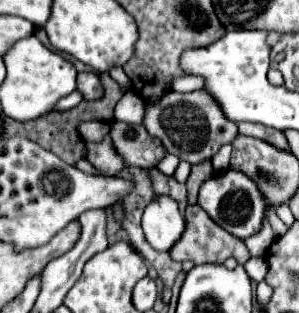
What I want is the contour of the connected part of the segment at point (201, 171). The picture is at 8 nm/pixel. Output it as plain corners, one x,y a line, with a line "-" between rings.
205,160
205,162
199,162
195,166
191,166
191,174
185,182
187,186
187,204
195,204
197,202
197,192
199,192
199,186
213,174
213,166
211,166
211,160

